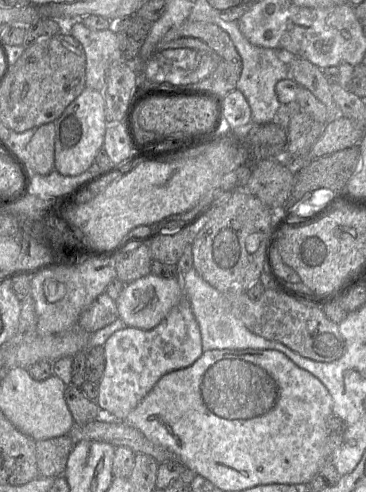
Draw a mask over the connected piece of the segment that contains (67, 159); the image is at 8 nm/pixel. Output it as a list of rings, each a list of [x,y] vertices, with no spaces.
[[[86,87],[54,121],[54,125],[54,169],[65,176],[82,174],[94,163],[97,153],[104,144],[107,120],[102,92]]]

